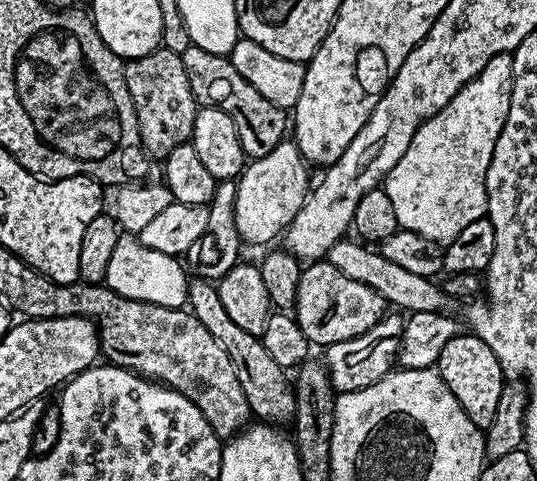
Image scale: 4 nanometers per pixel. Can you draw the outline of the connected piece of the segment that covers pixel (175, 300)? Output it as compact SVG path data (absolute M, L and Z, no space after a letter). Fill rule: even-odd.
M137 237L119 238L112 253L112 261L108 261L108 273L104 283L120 297L145 303L159 303L165 307L182 307L187 302L186 294L190 288L188 271L181 258L156 253Z

